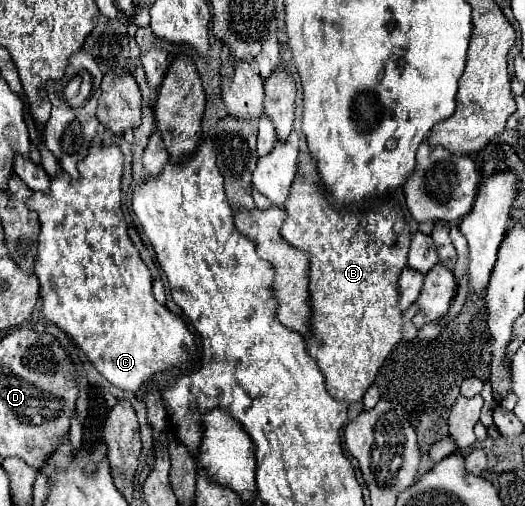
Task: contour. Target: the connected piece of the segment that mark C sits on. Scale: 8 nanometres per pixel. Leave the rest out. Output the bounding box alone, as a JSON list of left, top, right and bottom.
[26,146,194,394]

